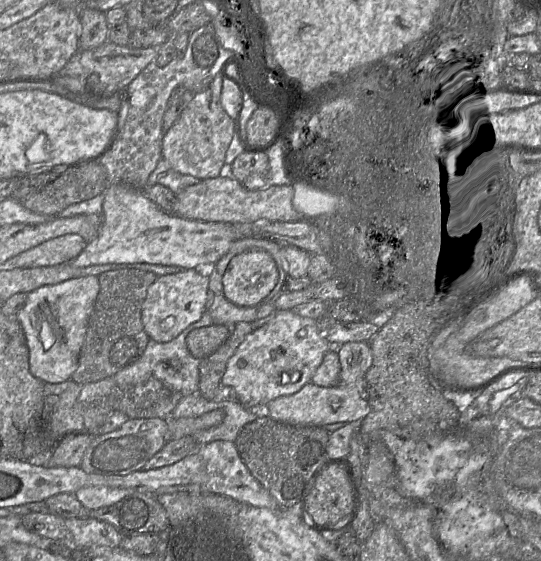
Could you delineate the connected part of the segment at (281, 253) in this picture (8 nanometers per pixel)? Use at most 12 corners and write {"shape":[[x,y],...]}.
{"shape":[[250,236],[235,241],[216,263],[220,284],[231,259],[250,250],[270,253],[288,277],[289,262],[282,238]]}

